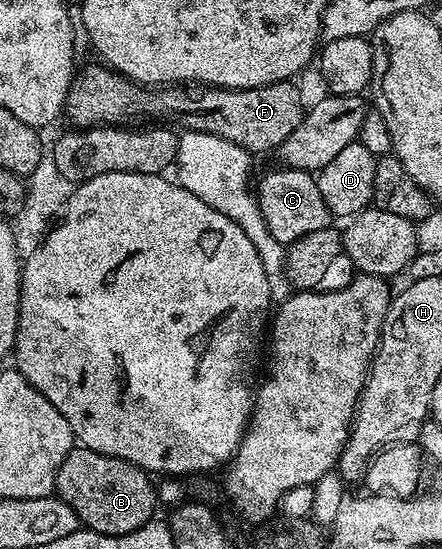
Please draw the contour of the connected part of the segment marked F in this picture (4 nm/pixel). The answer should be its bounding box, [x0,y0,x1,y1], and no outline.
[65,65,305,152]

